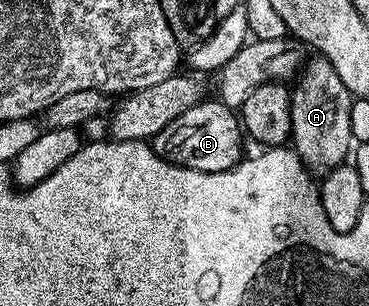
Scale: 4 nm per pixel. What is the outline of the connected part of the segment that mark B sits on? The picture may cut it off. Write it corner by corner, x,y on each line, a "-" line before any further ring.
204,99
168,123
152,139
152,144
164,161
188,170
216,174
238,165
244,155
242,141
244,142
244,133
237,112
220,100

